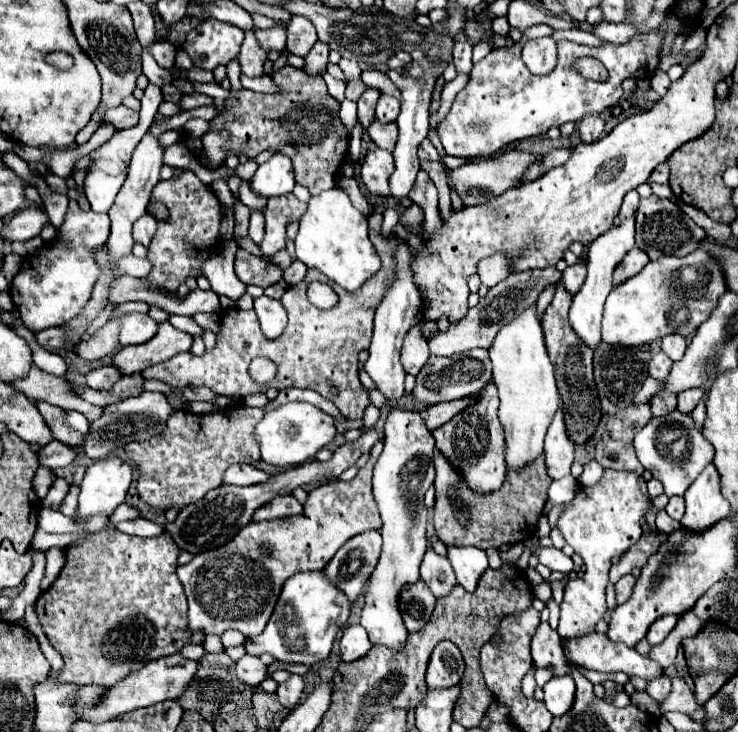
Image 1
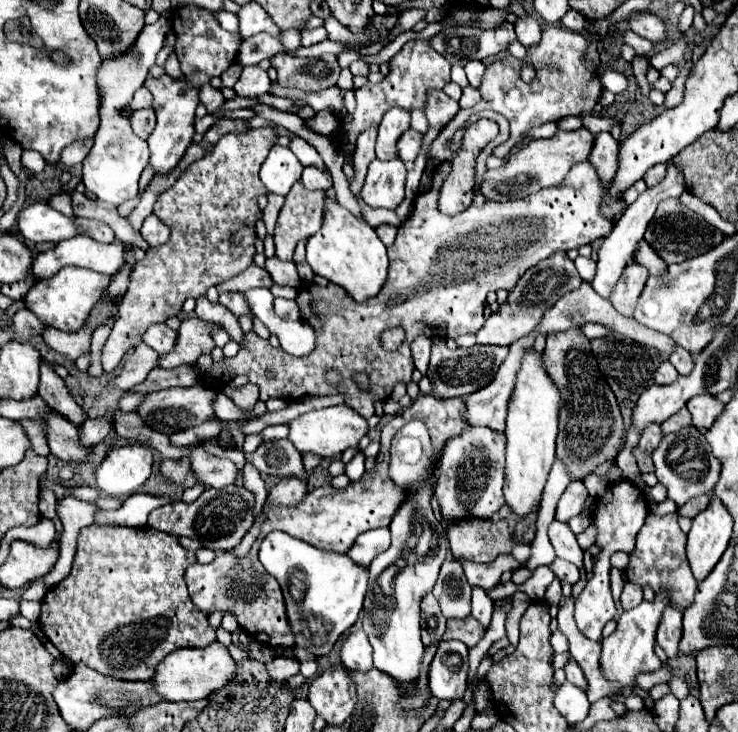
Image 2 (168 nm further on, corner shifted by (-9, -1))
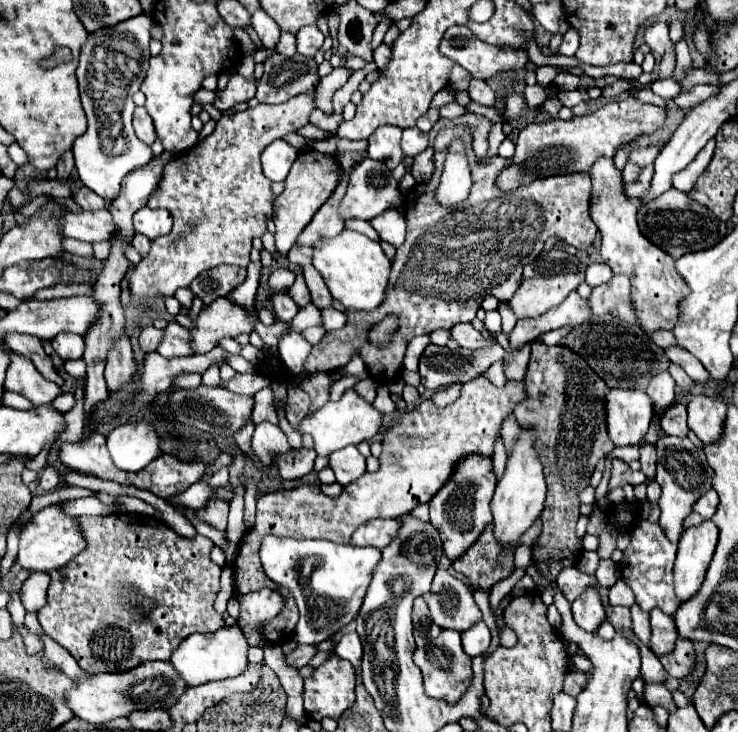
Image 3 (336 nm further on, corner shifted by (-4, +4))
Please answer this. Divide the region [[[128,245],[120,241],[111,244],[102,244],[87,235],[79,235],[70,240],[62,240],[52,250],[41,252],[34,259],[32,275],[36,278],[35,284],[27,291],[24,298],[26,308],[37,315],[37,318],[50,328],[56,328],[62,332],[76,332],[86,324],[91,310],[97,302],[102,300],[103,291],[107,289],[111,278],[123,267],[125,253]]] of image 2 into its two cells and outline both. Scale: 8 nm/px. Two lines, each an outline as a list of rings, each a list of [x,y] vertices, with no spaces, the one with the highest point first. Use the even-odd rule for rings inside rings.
[[[85,234],[79,235],[70,240],[62,240],[57,243],[52,250],[41,252],[39,256],[34,259],[32,275],[34,275],[36,279],[51,278],[55,273],[59,272],[61,268],[72,265],[113,277],[119,272],[120,268],[123,267],[125,253],[127,253],[128,250],[128,245],[122,244],[120,241],[114,241],[111,244],[102,244],[102,242],[93,240],[93,238]]]
[[[67,266],[61,268],[51,278],[36,279],[24,298],[26,308],[50,328],[62,332],[76,332],[86,324],[91,310],[102,300],[103,291],[107,289],[111,276],[87,268]]]

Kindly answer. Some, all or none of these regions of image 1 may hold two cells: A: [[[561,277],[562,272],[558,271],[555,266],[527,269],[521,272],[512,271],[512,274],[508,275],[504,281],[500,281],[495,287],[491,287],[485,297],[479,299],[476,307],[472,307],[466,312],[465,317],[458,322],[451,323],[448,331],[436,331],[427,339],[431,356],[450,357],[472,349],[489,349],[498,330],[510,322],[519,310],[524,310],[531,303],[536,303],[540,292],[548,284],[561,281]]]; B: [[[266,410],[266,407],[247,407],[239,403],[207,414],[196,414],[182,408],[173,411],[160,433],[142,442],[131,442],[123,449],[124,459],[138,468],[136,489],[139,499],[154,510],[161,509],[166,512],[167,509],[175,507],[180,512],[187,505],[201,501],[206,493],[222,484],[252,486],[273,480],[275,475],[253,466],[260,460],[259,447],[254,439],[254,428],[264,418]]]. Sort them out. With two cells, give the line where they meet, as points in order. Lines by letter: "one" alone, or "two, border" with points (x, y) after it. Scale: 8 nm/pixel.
A: one
B: two, border (252, 466), (247, 463), (232, 464), (223, 473), (223, 483)

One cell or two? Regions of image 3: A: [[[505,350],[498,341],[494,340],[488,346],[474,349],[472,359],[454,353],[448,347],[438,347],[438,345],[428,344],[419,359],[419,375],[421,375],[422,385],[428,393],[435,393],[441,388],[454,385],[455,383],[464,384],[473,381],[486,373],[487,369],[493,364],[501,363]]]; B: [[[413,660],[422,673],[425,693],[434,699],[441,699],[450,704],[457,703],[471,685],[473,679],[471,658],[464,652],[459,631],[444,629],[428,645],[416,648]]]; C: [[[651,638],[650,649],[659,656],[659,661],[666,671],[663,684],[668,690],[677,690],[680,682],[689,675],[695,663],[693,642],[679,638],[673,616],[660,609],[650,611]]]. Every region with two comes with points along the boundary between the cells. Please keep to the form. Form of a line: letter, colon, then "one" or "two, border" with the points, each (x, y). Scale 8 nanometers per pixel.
A: one
B: one
C: two, border (678, 637), (675, 640), (673, 651), (659, 656)

